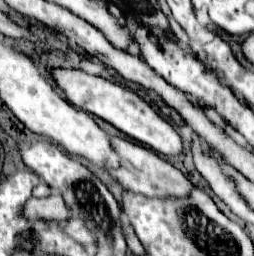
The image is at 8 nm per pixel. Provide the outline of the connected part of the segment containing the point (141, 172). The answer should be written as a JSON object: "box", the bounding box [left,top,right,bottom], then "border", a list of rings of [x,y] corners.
{"box":[108,137,192,197],"border":[[[110,137],[110,147],[118,153],[120,157],[120,167],[118,169],[108,169],[108,173],[128,191],[134,193],[142,193],[146,197],[184,197],[186,193],[190,193],[192,183],[174,167],[170,165],[166,159],[162,159],[160,155],[156,155],[154,151],[150,151],[148,147],[142,147],[130,139],[122,139],[122,137]]]}

